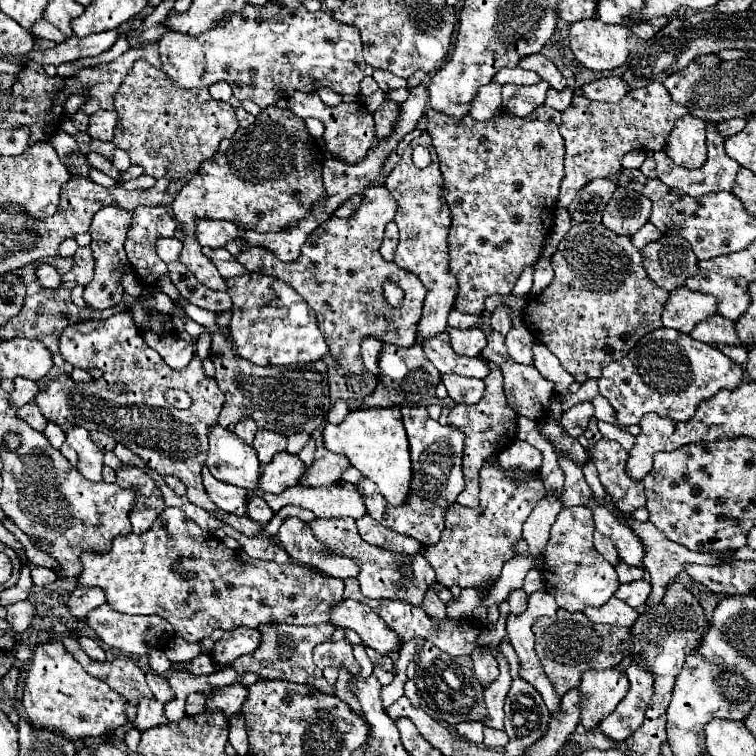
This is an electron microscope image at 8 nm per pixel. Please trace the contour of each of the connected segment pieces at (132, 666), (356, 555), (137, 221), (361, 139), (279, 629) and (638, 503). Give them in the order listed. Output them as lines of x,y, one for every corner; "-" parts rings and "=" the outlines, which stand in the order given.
66,637
64,645
68,653
86,669
88,675
102,679
110,689
114,689
118,695
124,697
126,701
126,717
132,723
136,715
136,705
142,697
152,697
152,691
146,685
146,673
132,661
132,659
114,659
114,661
104,661
96,663
86,653
80,649
76,637
=
340,517
340,519
316,519
310,523
310,529
314,533
314,537
322,543
328,545
330,551
340,553
350,557
352,561
356,561
356,565
360,567
360,587
362,587
362,595
370,597
370,599
402,599
408,601
412,605
420,605
426,593
428,585
436,583
434,571
430,567
430,563
418,553
412,557
412,567
414,567
414,579
404,577
404,573
400,573
400,557
398,553
390,553
386,549
378,549
374,545
368,545
366,541
360,539
358,529
356,529
356,521
350,517
=
162,205
154,209
152,207
134,209
134,221
130,223
130,233
126,235
125,250
128,261
144,289
156,287
156,283
168,273
167,265
156,255
156,239
176,235
176,221
170,215
172,213
=
296,91
290,99
288,99
288,109
300,117
300,119
306,119
306,117
316,117
324,123
326,131
322,135
324,139
324,153
334,157
334,159
340,159
348,165
356,165
360,163
368,149
374,145
374,117
372,113
366,109
364,103
340,103
336,107
328,107
320,101
318,93
302,93
302,91
=
270,623
270,625
258,625
258,631
262,633
262,645
258,645
258,649
250,655
238,657
238,659
242,659
244,671
252,671
252,673
260,675
262,681
272,681
272,679
292,681
292,683
312,685
314,689
318,689
322,693
334,693
334,687
328,685
322,671
316,667
312,660
315,646
331,641
331,636
335,631
333,625
322,623
322,625
312,625
312,627
296,627
296,625
=
602,437
598,443
592,445
590,461
598,469
598,477
622,513
632,513
638,507
644,507
646,495
644,485
640,481
632,481
624,467
626,467
628,453
620,447
620,443

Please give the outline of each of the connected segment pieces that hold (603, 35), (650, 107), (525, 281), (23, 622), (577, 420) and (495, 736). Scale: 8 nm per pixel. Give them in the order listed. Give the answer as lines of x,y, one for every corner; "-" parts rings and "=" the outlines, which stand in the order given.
596,17
576,21
570,27
570,49
572,49
574,57
592,71
612,71
616,67
622,67
636,43
638,43
638,37
630,31
630,27
606,25
606,23
598,21
=
658,81
634,89
618,103
588,101
582,95
574,95
570,109
562,111
560,135
566,143
564,155
564,179
560,183
560,195
556,207
566,207
574,195
592,179
614,179
622,169
622,157
630,151
662,151
670,131
678,117
684,117
686,109
676,105
666,93
666,87
=
526,265
526,269
522,271
516,287
514,287
514,295
520,295
520,297
528,297
530,295
530,289
532,289
532,273
534,273
534,265
=
28,600
20,601
20,603
8,607
6,621
12,625
14,633
24,633
30,627
32,619
34,619
34,607
=
588,401
586,403
578,403
572,409
568,409
566,413
562,413
560,425
562,427
570,427
570,435
578,437
578,435
582,435
586,431
592,415
594,415
592,403
588,403
=
490,727
484,729
484,745
486,747
498,749
498,747
504,747
506,743
508,743
508,735
504,731
496,731
496,729
490,729

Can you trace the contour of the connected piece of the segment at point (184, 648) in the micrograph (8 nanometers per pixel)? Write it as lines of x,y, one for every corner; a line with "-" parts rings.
176,637
170,641
170,645
164,649
166,657
172,661
172,663
188,663
192,661
196,655
200,655
200,643
186,643
184,639

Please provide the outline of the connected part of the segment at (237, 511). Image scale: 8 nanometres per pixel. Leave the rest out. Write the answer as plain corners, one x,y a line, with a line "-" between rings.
202,469
202,479
208,497
224,511
224,513
234,513
234,515
244,515
246,513
246,489
234,487
228,483
222,483
212,477
208,469

